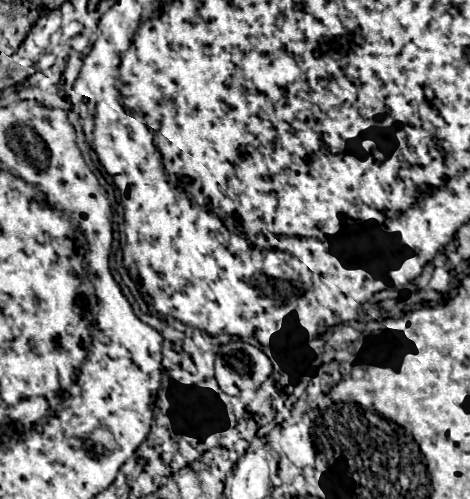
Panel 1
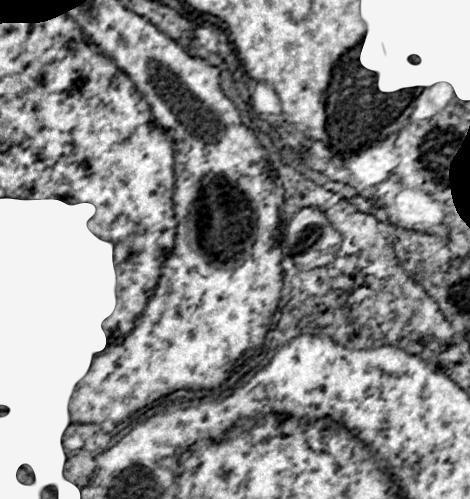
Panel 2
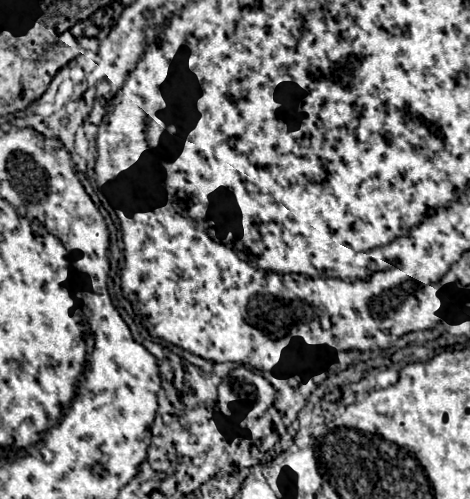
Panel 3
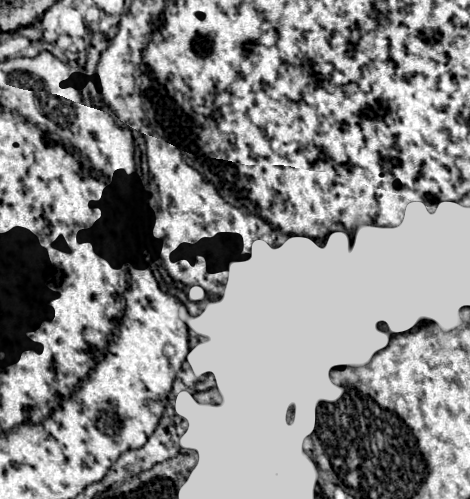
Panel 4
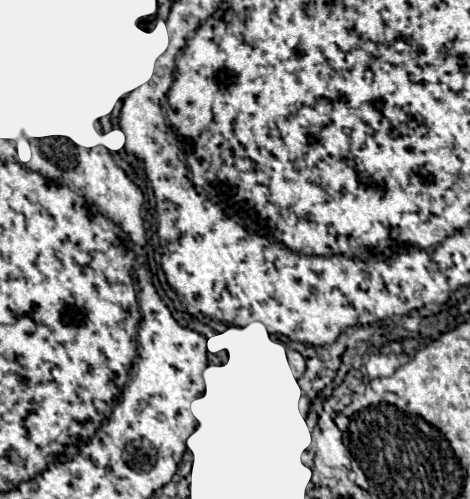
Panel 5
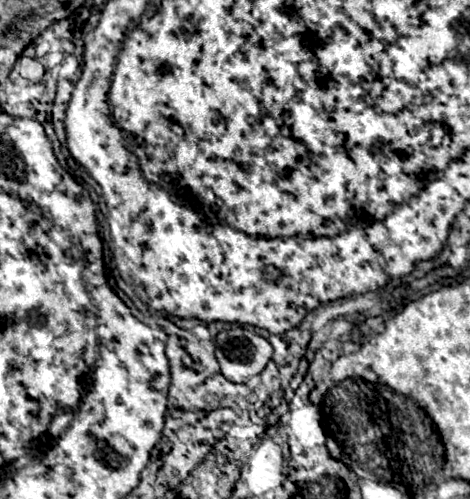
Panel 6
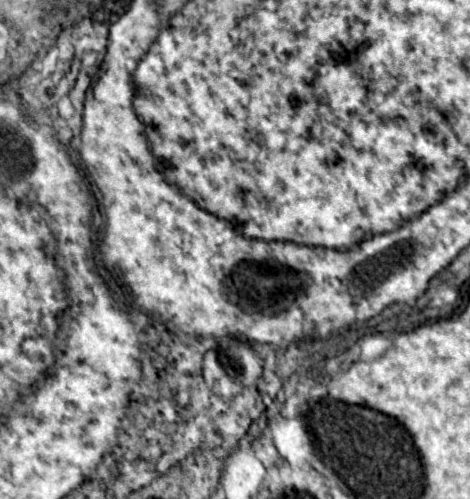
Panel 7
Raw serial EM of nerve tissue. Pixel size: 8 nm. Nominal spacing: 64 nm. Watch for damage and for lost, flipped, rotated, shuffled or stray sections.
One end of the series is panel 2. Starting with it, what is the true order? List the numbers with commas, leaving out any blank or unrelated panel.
2, 7, 3, 1, 6, 5, 4

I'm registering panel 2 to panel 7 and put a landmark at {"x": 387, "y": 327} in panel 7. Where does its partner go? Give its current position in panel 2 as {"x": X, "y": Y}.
{"x": 244, "y": 91}

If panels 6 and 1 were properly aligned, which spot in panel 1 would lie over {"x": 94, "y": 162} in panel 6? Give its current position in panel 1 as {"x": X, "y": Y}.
{"x": 118, "y": 154}

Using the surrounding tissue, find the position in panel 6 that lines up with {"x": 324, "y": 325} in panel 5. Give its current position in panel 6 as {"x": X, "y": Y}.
{"x": 286, "y": 305}

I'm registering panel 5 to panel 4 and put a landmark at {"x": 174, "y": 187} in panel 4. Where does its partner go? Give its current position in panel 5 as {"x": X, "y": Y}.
{"x": 184, "y": 215}

